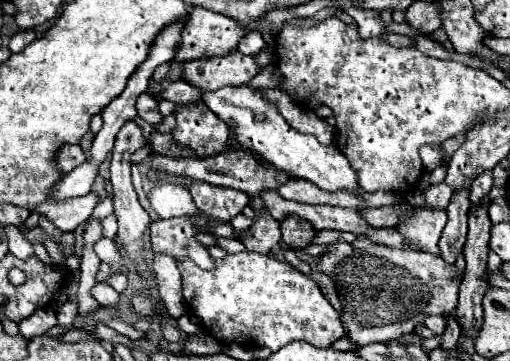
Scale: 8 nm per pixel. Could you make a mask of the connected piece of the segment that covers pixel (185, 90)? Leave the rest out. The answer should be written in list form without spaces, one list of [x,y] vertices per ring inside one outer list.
[[[174,80],[170,82],[162,92],[160,92],[162,100],[170,100],[174,104],[186,104],[186,102],[196,102],[200,100],[200,90],[192,88],[190,84],[186,84],[184,80]]]

